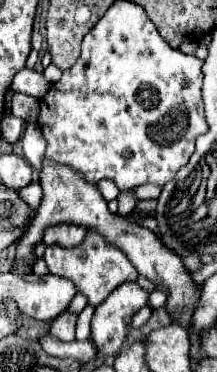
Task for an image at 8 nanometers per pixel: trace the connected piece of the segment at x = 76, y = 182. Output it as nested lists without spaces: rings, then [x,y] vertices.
[[[46,156],[42,160],[40,186],[42,186],[44,198],[42,198],[42,204],[38,208],[38,214],[30,222],[30,228],[26,230],[22,240],[18,242],[18,248],[16,248],[18,258],[20,256],[34,256],[32,248],[42,238],[42,232],[44,232],[46,224],[72,222],[72,224],[80,224],[84,228],[96,228],[108,242],[116,242],[116,246],[126,252],[126,256],[136,266],[140,276],[146,276],[146,278],[154,280],[158,284],[158,290],[164,290],[168,294],[168,304],[166,306],[168,306],[168,312],[172,316],[172,322],[176,322],[184,328],[190,328],[192,310],[196,308],[196,304],[200,300],[200,288],[190,282],[190,272],[186,270],[182,260],[172,250],[168,250],[156,238],[154,232],[150,232],[144,226],[128,222],[120,214],[110,214],[108,206],[106,206],[106,200],[98,192],[96,184],[84,180],[84,176],[80,176],[80,172],[76,172],[74,168],[66,168],[66,164],[52,164],[52,160],[48,160]]]

